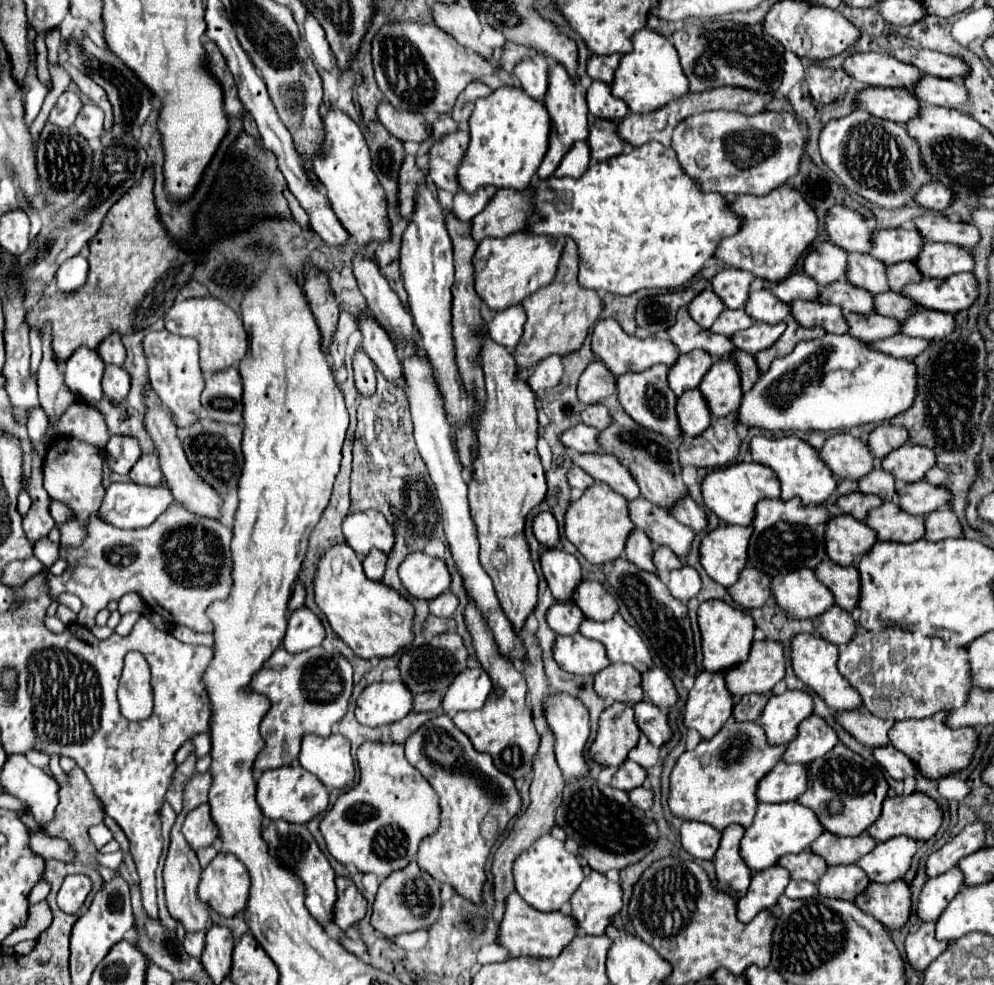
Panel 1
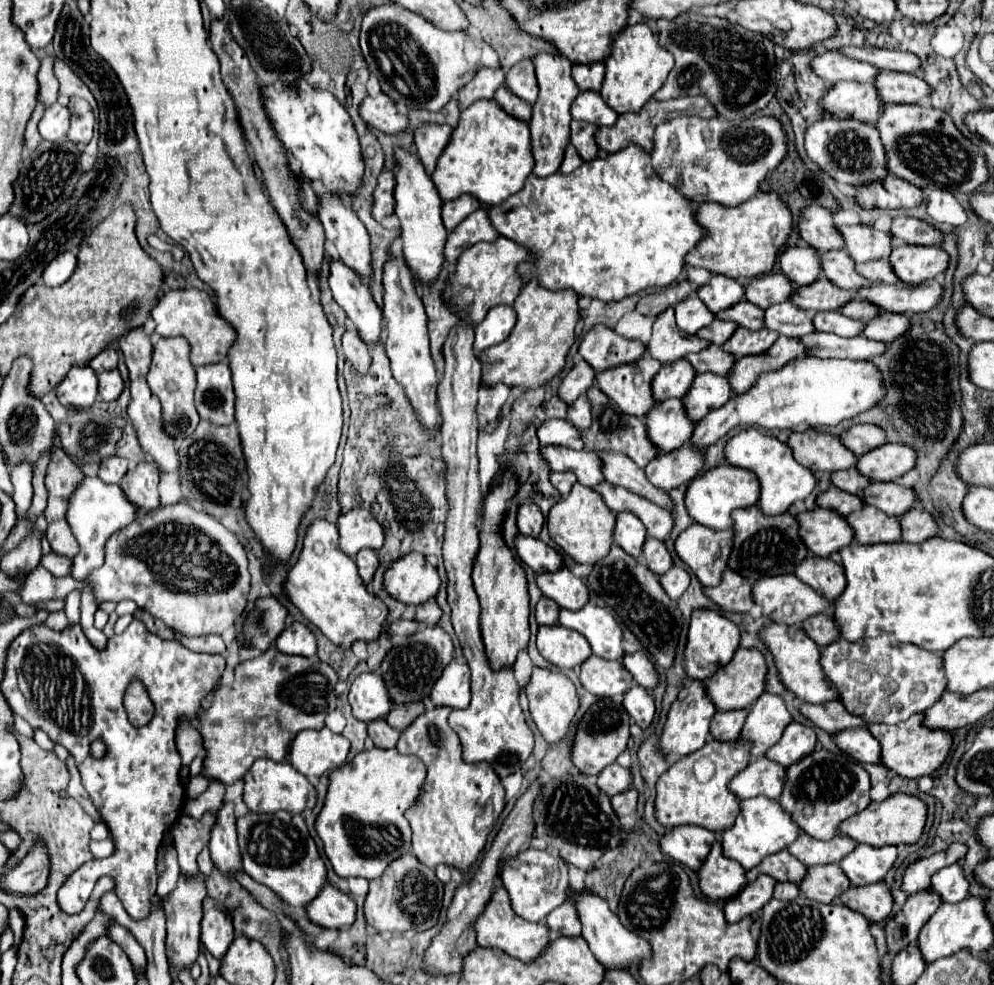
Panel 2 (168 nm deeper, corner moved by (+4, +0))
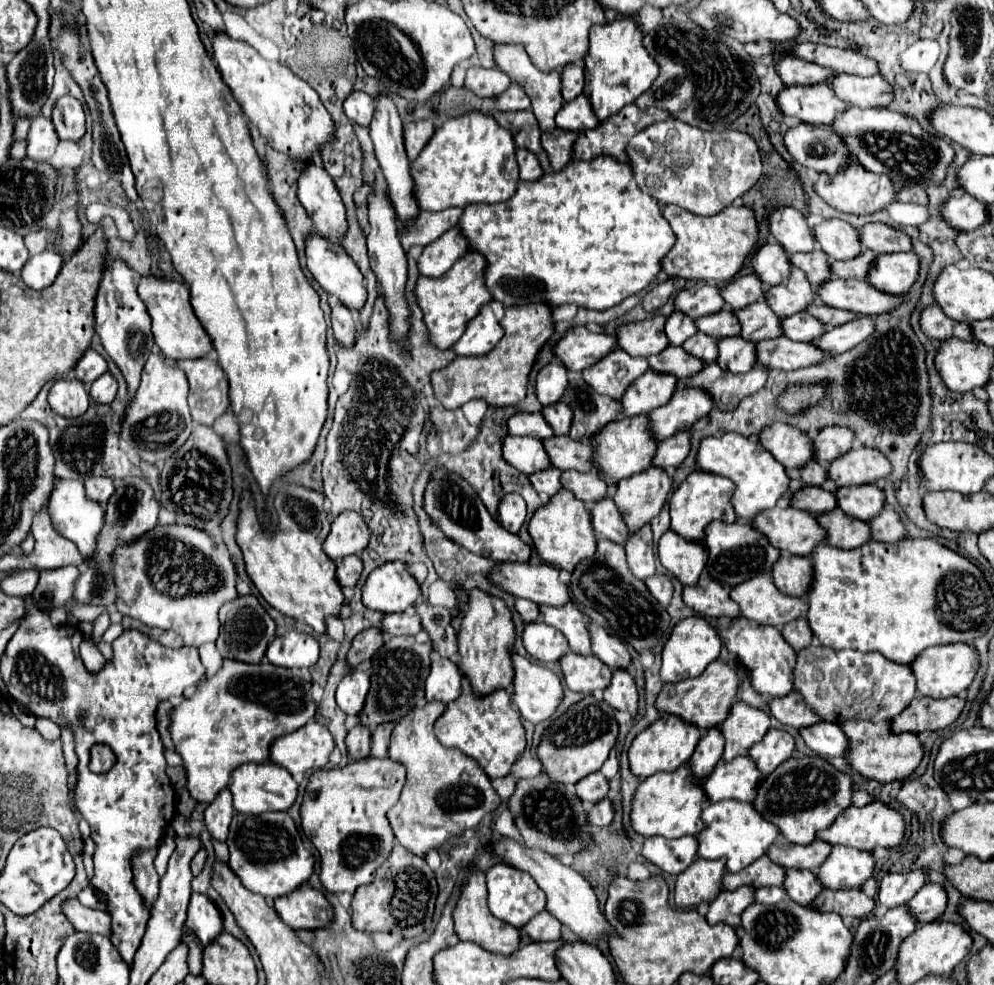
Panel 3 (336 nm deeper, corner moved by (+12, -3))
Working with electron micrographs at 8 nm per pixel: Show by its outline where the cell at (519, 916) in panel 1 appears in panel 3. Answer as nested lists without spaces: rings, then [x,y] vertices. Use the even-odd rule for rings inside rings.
[[[473,864],[467,866],[469,868],[469,878],[465,880],[465,884],[461,886],[461,894],[457,898],[455,910],[453,910],[453,920],[455,920],[455,934],[459,936],[459,940],[469,940],[479,944],[481,948],[495,952],[495,954],[513,954],[519,946],[521,946],[521,938],[515,926],[509,926],[501,920],[497,920],[489,908],[487,908],[487,886],[485,886],[485,872],[473,868]]]

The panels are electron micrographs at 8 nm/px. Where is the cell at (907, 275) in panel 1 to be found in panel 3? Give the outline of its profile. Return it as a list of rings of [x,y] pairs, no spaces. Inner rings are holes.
[[[863,248],[857,258],[835,260],[829,264],[829,268],[831,268],[833,276],[837,276],[837,278],[861,278],[861,280],[865,280],[873,258],[875,258],[875,254],[867,248]]]

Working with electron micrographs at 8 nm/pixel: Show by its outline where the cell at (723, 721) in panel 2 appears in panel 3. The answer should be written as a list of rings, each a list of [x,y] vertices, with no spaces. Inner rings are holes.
[[[717,728],[707,730],[707,736],[699,740],[693,756],[689,758],[689,768],[695,778],[699,778],[699,780],[707,778],[713,772],[715,764],[723,756],[723,742],[725,740]]]

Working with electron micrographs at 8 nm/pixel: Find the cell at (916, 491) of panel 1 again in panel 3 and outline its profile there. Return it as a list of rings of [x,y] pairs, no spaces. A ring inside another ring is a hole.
[[[873,484],[849,486],[849,488],[845,486],[845,488],[837,490],[835,498],[837,498],[837,506],[845,514],[849,514],[853,518],[859,518],[863,522],[867,522],[869,518],[875,518],[885,504],[883,490],[879,490]]]

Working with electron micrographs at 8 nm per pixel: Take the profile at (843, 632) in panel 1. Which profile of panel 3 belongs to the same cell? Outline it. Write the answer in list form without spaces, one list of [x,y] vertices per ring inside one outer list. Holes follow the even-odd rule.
[[[797,618],[797,620],[789,622],[789,624],[785,624],[781,634],[783,634],[785,642],[787,642],[795,652],[801,650],[801,648],[805,648],[805,646],[809,646],[809,642],[811,642],[811,638],[813,638],[813,632],[809,630],[809,624],[805,622],[805,618]]]

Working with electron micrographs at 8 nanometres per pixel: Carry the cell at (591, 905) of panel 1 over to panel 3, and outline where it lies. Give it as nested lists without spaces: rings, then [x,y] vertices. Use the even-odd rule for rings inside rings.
[[[547,910],[531,918],[525,926],[519,928],[523,942],[553,942],[561,940],[561,922],[553,918]]]

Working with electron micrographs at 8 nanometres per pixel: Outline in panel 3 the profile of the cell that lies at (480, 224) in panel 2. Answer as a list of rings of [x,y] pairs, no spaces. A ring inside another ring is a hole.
[[[451,228],[433,244],[423,248],[421,258],[417,260],[417,270],[421,276],[439,278],[443,276],[465,252],[469,250],[467,240],[461,236],[459,228]]]

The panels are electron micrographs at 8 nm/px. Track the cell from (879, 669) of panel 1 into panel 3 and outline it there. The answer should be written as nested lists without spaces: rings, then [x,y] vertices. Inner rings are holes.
[[[807,646],[797,652],[793,686],[813,714],[835,724],[851,718],[869,722],[893,720],[917,694],[915,678],[907,664],[895,664],[879,652],[833,650],[825,646]]]

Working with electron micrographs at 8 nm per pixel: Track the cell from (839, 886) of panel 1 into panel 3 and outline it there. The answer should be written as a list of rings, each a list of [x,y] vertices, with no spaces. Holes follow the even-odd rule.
[[[785,870],[785,882],[783,888],[787,890],[789,898],[793,902],[799,902],[801,906],[809,906],[813,898],[823,890],[819,880],[809,870]]]

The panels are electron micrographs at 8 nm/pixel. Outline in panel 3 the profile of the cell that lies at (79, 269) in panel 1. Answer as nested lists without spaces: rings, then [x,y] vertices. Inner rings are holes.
[[[45,250],[41,254],[31,256],[25,262],[25,266],[21,270],[21,280],[31,290],[43,290],[57,278],[61,264],[63,264],[63,260],[57,252]]]

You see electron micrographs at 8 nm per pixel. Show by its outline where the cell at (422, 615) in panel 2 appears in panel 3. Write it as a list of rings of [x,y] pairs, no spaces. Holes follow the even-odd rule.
[[[401,612],[401,614],[387,614],[377,628],[385,636],[405,636],[405,634],[417,634],[421,630],[421,620],[413,612]]]

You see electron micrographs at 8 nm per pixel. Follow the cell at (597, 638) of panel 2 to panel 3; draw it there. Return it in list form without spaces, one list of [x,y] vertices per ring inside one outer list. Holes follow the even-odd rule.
[[[567,602],[565,606],[539,606],[541,618],[545,624],[561,630],[569,642],[571,652],[589,656],[591,654],[591,640],[587,632],[585,618],[577,610],[573,602]]]

